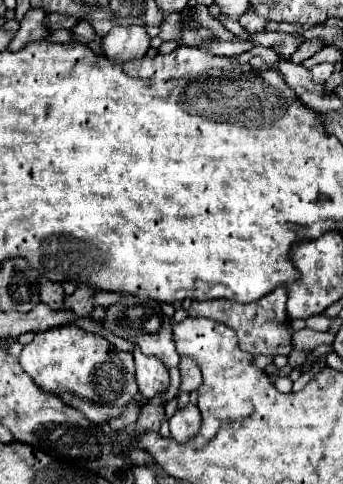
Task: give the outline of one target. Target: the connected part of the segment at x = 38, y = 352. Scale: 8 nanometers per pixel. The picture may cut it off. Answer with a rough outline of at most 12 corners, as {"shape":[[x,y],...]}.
{"shape":[[80,327],[36,333],[20,365],[50,395],[124,407],[132,353]]}

